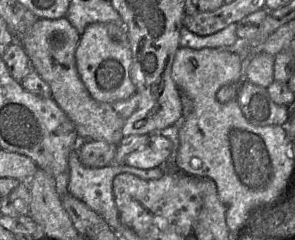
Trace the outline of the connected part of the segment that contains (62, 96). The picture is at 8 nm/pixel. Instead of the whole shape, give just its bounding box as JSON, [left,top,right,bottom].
[17,19,139,145]

